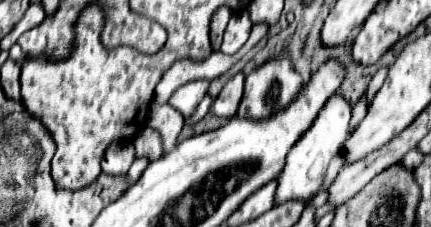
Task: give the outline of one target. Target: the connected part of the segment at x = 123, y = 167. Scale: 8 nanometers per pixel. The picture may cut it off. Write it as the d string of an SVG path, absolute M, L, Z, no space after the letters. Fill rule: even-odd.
M118 145L110 147L102 159L102 171L112 175L126 175L134 161L134 147L132 145Z

